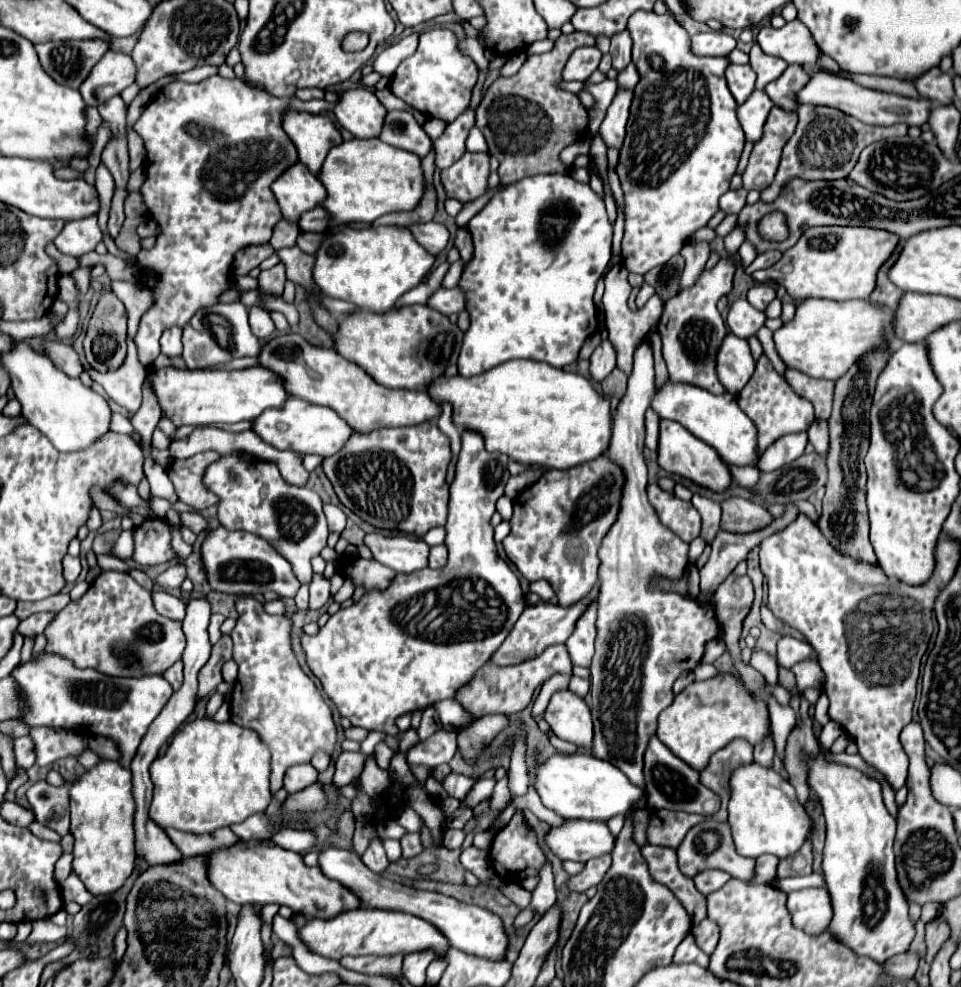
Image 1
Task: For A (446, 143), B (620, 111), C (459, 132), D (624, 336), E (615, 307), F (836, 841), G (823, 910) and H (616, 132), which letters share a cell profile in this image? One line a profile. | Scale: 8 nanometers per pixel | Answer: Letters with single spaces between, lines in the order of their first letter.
A C
B H
D E
F
G

